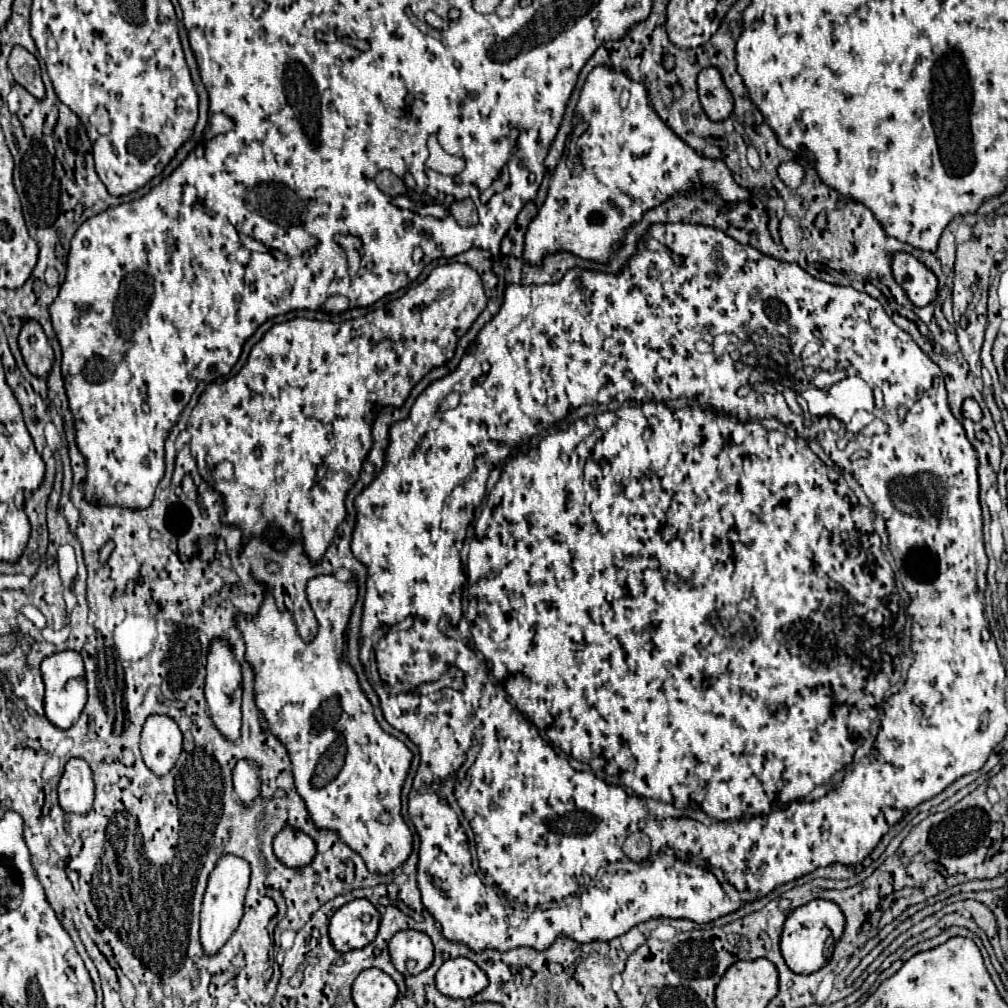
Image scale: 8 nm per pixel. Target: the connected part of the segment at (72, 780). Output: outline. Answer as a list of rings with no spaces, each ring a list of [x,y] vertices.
[[[72,758],[66,764],[66,770],[58,784],[58,802],[64,812],[72,814],[88,814],[94,800],[94,780],[90,766]]]

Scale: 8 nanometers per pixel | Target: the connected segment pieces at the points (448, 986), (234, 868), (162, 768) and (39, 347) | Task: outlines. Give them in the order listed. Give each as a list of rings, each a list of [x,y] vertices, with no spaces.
[[[468,958],[446,960],[436,972],[436,988],[450,998],[472,998],[486,986],[486,972]]]
[[[232,854],[222,856],[214,872],[210,874],[208,888],[202,902],[202,912],[200,912],[200,942],[206,956],[218,954],[218,950],[238,928],[244,914],[244,894],[248,888],[248,880],[250,880],[250,866],[242,858]]]
[[[160,714],[150,716],[142,730],[140,752],[142,752],[144,764],[156,776],[168,774],[182,752],[182,734],[176,722]]]
[[[24,322],[18,344],[20,344],[20,352],[24,356],[28,370],[34,376],[44,378],[52,368],[54,350],[48,344],[48,338],[46,338],[42,326],[38,322]]]

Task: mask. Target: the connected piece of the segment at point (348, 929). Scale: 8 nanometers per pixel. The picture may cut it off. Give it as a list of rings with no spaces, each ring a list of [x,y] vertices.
[[[352,900],[344,904],[330,922],[330,938],[338,952],[368,946],[380,926],[380,912],[368,900]]]

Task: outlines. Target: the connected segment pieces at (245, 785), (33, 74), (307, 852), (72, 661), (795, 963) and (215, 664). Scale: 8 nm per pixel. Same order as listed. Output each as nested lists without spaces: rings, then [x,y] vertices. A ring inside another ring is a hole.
[[[240,760],[232,774],[234,790],[240,796],[244,804],[250,804],[260,794],[260,780],[258,780],[258,768],[252,766],[246,760]]]
[[[22,46],[12,48],[8,68],[12,70],[12,76],[18,84],[22,84],[36,98],[44,98],[44,84],[40,78],[38,60],[26,48]]]
[[[284,828],[274,838],[274,854],[288,868],[302,868],[312,862],[316,854],[316,844],[310,836],[292,828]]]
[[[58,652],[48,656],[42,666],[42,680],[46,686],[44,694],[44,716],[50,724],[54,724],[60,730],[68,730],[80,716],[84,704],[86,704],[86,678],[84,678],[84,662],[78,652]]]
[[[812,900],[808,904],[796,908],[784,924],[782,942],[780,942],[782,956],[788,964],[788,968],[796,974],[812,974],[812,972],[820,970],[828,962],[832,948],[840,940],[840,936],[844,932],[844,924],[846,924],[846,920],[844,920],[842,910],[830,900]]]
[[[214,640],[208,654],[208,676],[206,676],[206,704],[212,724],[228,738],[236,742],[240,738],[240,698],[242,698],[242,670],[234,660],[230,646],[224,640]]]

